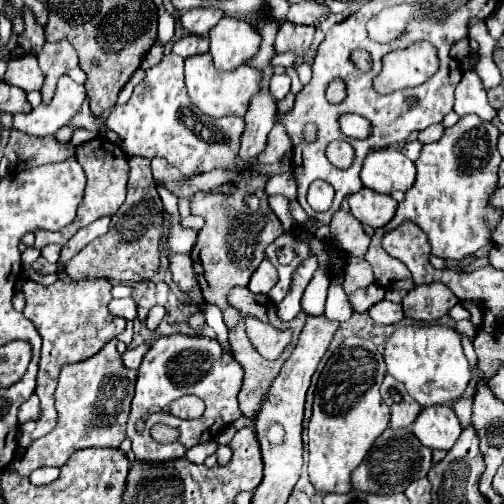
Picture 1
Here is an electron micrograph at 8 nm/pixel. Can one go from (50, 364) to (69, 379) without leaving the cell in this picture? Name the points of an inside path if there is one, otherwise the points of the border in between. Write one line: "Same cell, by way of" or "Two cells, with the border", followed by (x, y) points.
Two cells, with the border (57, 417), (57, 412), (54, 408), (54, 392), (58, 385), (61, 369), (65, 365), (89, 359), (89, 357), (93, 357), (98, 352)

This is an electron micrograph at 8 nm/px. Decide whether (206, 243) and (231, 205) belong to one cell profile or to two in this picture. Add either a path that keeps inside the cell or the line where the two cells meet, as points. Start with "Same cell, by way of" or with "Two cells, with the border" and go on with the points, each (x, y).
Same cell, by way of (223, 228)

